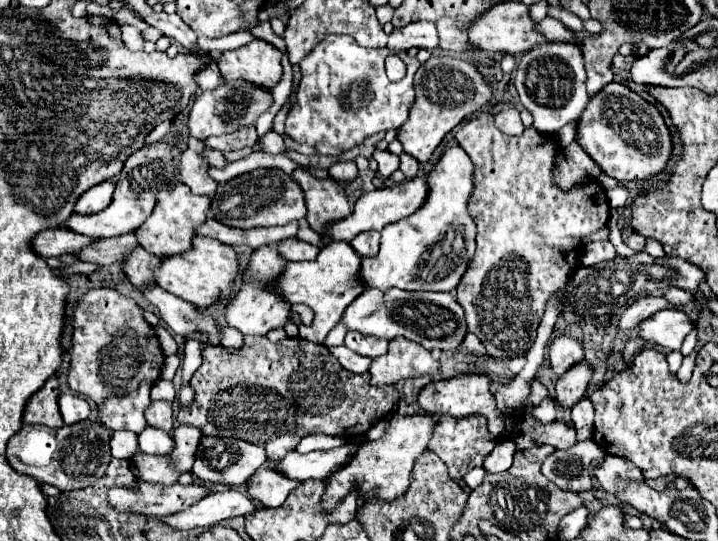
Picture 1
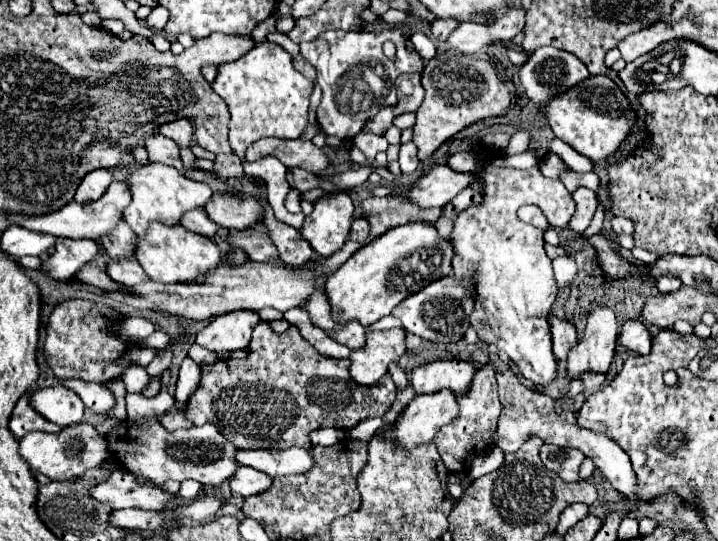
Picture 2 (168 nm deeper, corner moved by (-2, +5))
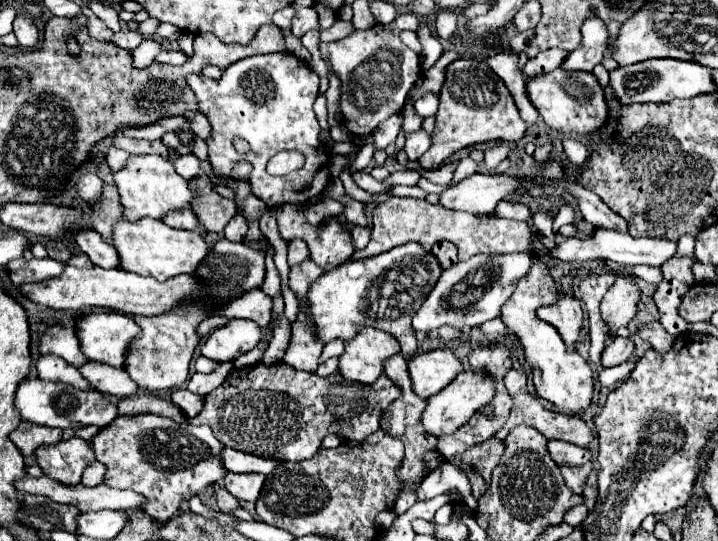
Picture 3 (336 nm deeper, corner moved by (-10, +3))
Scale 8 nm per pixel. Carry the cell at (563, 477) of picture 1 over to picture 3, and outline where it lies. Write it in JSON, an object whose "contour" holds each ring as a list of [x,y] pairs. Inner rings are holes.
{"contour":[[[560,440],[548,442],[548,452],[558,466],[582,466],[590,462],[590,452],[574,444],[560,444]]]}

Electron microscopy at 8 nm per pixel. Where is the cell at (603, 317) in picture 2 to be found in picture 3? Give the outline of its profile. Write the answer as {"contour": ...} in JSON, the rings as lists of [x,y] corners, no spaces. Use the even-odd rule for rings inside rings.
{"contour":[[[616,278],[612,288],[608,288],[600,302],[600,312],[612,334],[632,320],[636,314],[638,296],[640,290],[630,278]]]}

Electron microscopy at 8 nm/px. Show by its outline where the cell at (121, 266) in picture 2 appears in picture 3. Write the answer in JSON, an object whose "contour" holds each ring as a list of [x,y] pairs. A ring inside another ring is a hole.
{"contour":[[[84,228],[84,232],[76,234],[76,244],[82,252],[90,256],[90,260],[100,268],[120,268],[120,256],[108,242],[102,240],[102,236],[92,230]]]}

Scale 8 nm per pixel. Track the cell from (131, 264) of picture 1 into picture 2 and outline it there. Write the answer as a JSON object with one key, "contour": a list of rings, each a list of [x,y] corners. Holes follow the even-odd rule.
{"contour":[[[122,220],[122,222],[118,222],[116,230],[108,232],[108,234],[104,234],[104,238],[100,238],[100,244],[110,254],[110,258],[134,258],[132,256],[134,240],[136,240],[136,234]]]}

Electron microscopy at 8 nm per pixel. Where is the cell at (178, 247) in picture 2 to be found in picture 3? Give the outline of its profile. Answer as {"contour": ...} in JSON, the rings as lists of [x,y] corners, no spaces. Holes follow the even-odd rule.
{"contour":[[[144,218],[138,222],[122,220],[114,228],[114,248],[122,260],[124,270],[166,282],[174,276],[196,272],[202,260],[210,254],[210,246],[198,232],[200,230],[178,230],[156,218]]]}

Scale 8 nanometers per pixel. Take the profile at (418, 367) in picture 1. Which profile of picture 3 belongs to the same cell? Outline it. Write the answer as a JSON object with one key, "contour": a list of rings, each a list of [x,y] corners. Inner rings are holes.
{"contour":[[[364,328],[364,332],[358,332],[346,344],[348,344],[348,348],[340,356],[338,370],[346,380],[354,380],[354,382],[362,382],[362,384],[374,384],[378,380],[378,376],[384,372],[384,362],[390,356],[400,352],[400,342],[394,336],[390,336],[388,332],[382,332],[376,328]]]}

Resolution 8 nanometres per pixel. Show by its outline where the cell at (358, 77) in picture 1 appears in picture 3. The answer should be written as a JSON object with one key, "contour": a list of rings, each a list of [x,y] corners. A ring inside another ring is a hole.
{"contour":[[[400,14],[388,26],[374,26],[356,30],[348,38],[336,42],[320,42],[320,54],[332,72],[340,78],[340,112],[342,124],[352,136],[368,136],[376,126],[404,108],[408,90],[418,80],[420,56],[404,46],[398,38],[402,30],[418,30],[420,20],[416,14]]]}

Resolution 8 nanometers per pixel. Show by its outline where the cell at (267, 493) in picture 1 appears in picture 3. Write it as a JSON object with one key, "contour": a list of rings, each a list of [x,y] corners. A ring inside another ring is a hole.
{"contour":[[[228,474],[224,478],[226,490],[238,500],[248,500],[248,502],[258,500],[264,480],[266,480],[264,474]]]}

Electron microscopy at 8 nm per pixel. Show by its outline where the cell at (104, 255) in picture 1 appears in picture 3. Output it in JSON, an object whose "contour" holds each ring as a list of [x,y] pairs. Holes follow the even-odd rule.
{"contour":[[[20,258],[20,260],[12,260],[12,264],[8,264],[10,278],[18,286],[34,284],[34,282],[42,282],[42,280],[60,276],[64,268],[66,268],[64,262],[58,262],[58,260],[52,260],[52,258],[44,258],[44,260],[32,258],[30,262]]]}

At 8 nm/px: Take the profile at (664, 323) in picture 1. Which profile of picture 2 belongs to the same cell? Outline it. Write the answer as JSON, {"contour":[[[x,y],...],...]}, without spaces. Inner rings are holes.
{"contour":[[[638,320],[626,322],[618,336],[620,346],[636,354],[648,354],[650,350],[650,328]]]}

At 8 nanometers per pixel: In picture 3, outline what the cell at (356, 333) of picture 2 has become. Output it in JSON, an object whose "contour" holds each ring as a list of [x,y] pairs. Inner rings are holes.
{"contour":[[[334,338],[334,340],[330,340],[330,342],[324,346],[324,352],[322,352],[320,362],[324,362],[324,360],[330,358],[330,356],[340,356],[342,352],[344,352],[344,340]]]}

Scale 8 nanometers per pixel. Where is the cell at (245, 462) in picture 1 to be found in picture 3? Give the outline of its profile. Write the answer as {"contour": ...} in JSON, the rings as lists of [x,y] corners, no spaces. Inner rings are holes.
{"contour":[[[138,414],[138,416],[116,416],[112,424],[102,428],[92,442],[96,460],[104,462],[108,466],[104,482],[112,488],[120,490],[134,490],[148,498],[148,504],[144,506],[144,512],[152,516],[156,522],[166,522],[172,516],[178,514],[178,506],[182,500],[188,500],[194,494],[204,492],[214,482],[220,482],[226,476],[226,468],[222,462],[222,450],[224,444],[212,434],[206,426],[192,426],[192,424],[176,424],[174,420],[166,420],[158,414]]]}

